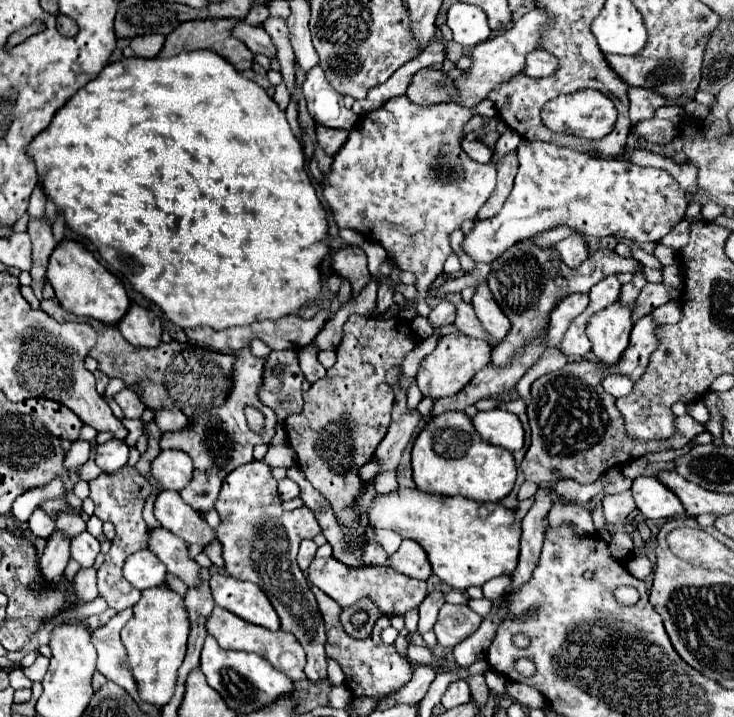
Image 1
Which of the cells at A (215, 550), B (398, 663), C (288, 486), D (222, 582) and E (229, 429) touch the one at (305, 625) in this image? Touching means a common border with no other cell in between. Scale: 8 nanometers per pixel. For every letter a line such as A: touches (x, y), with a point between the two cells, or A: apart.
A: touches (222, 551)
B: touches (322, 619)
C: touches (277, 491)
D: touches (261, 590)
E: touches (223, 481)

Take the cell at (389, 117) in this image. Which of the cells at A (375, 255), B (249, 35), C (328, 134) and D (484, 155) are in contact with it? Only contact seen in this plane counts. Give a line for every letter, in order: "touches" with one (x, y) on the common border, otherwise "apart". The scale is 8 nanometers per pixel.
A: touches (380, 243)
B: apart
C: touches (342, 144)
D: touches (471, 156)

